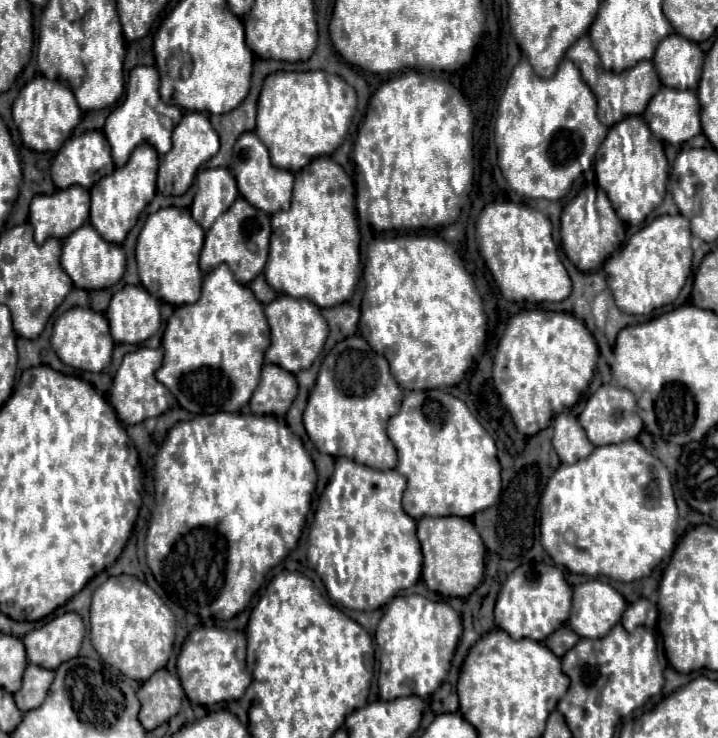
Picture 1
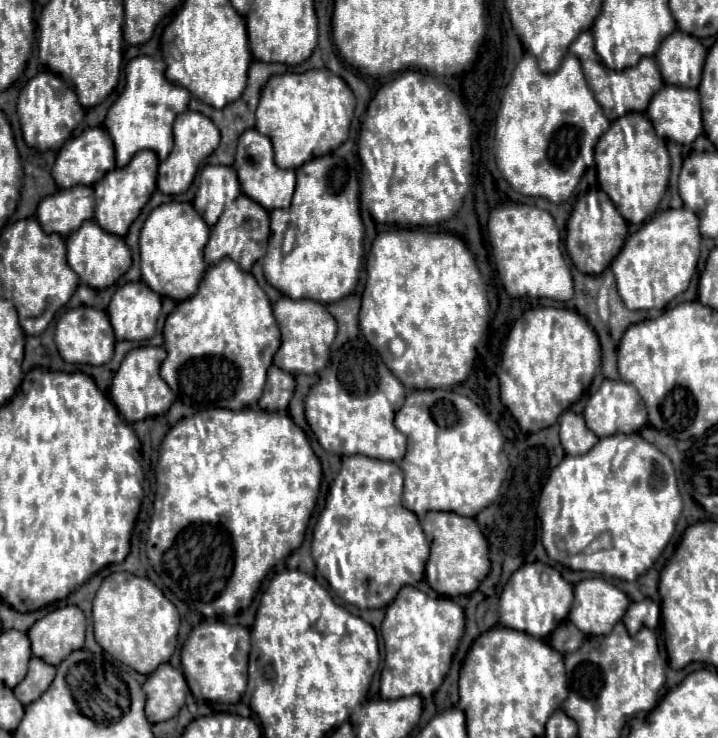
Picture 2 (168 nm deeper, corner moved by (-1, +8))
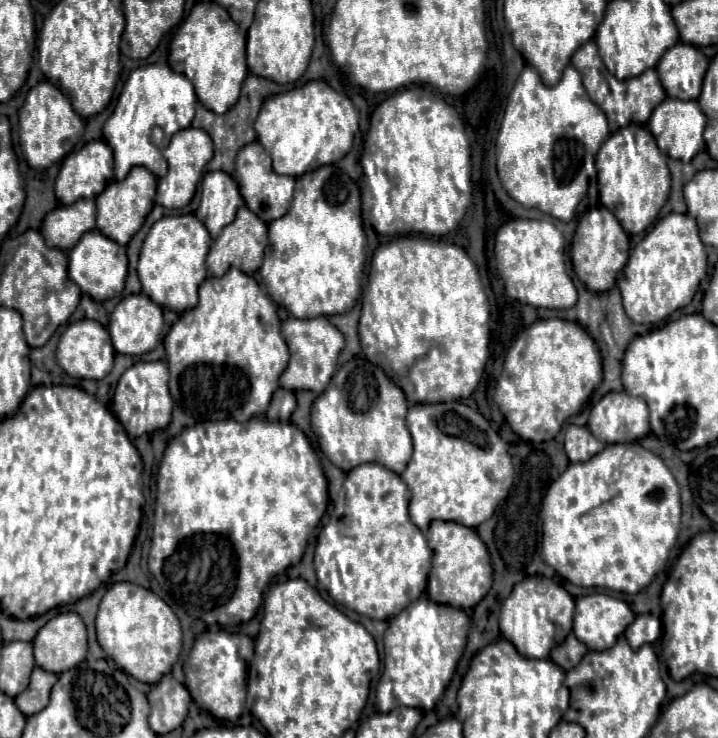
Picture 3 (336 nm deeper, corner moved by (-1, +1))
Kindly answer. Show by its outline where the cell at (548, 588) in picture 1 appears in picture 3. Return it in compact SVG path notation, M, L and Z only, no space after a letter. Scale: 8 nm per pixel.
M534 575L516 583L510 597L502 603L500 613L500 631L502 637L520 647L520 655L544 659L548 651L572 631L574 615L574 597L550 577Z

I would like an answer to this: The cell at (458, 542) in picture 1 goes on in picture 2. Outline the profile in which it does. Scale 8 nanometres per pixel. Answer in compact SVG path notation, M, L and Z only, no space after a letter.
M428 512L422 520L422 530L430 540L430 558L426 564L426 580L438 594L456 598L478 590L480 582L490 572L488 542L474 518L464 518L454 512Z

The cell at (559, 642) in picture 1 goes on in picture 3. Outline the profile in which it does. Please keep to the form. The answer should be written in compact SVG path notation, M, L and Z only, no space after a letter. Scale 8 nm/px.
M572 633L564 639L564 643L560 643L558 647L554 647L550 651L550 659L554 663L558 663L560 667L564 667L564 671L568 671L568 667L574 667L576 663L580 663L580 659L586 655L586 645L580 643Z

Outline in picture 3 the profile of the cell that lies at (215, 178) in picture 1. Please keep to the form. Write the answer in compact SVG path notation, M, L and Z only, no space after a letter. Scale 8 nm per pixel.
M208 171L202 179L202 197L196 217L208 227L212 239L222 227L232 223L238 207L242 205L242 195L234 179L222 171Z

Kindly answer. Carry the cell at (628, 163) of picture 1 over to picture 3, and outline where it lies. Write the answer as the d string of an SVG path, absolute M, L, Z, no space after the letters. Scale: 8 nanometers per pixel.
M632 123L612 133L596 155L596 171L600 201L616 215L626 233L642 233L658 219L670 193L670 173L666 155L656 147L656 139L644 125Z

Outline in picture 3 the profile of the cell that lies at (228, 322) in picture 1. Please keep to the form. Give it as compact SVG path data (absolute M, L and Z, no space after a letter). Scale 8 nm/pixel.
M232 267L226 275L222 277L208 277L202 285L200 285L200 301L194 309L188 309L180 315L180 319L170 327L168 335L164 337L164 349L166 349L166 357L168 357L168 369L170 369L170 391L174 401L178 401L178 405L184 409L184 413L188 413L190 417L194 417L196 421L218 421L218 419L236 419L236 421L248 421L250 417L256 415L264 415L264 411L268 409L270 397L272 393L278 389L278 377L280 371L284 371L284 367L288 365L288 347L280 335L280 319L276 313L276 305L260 291L258 283L254 277L242 273L240 269Z

